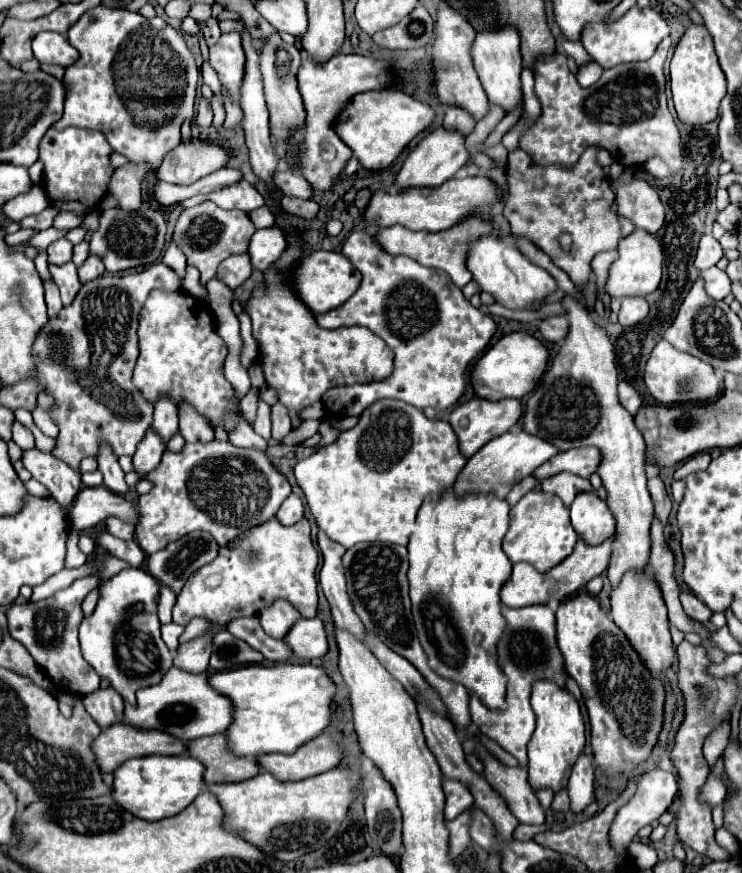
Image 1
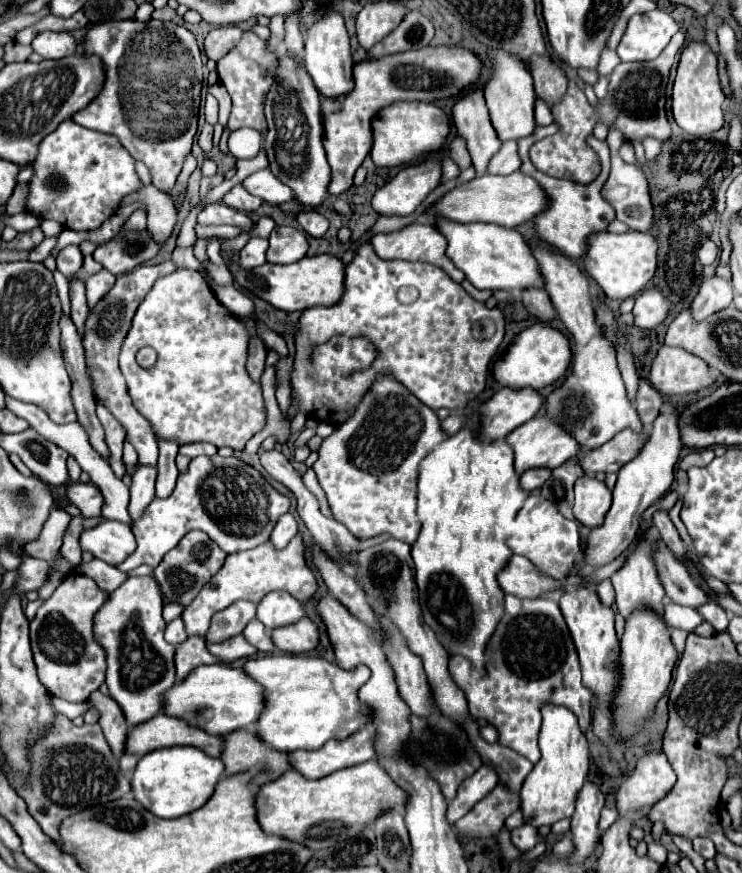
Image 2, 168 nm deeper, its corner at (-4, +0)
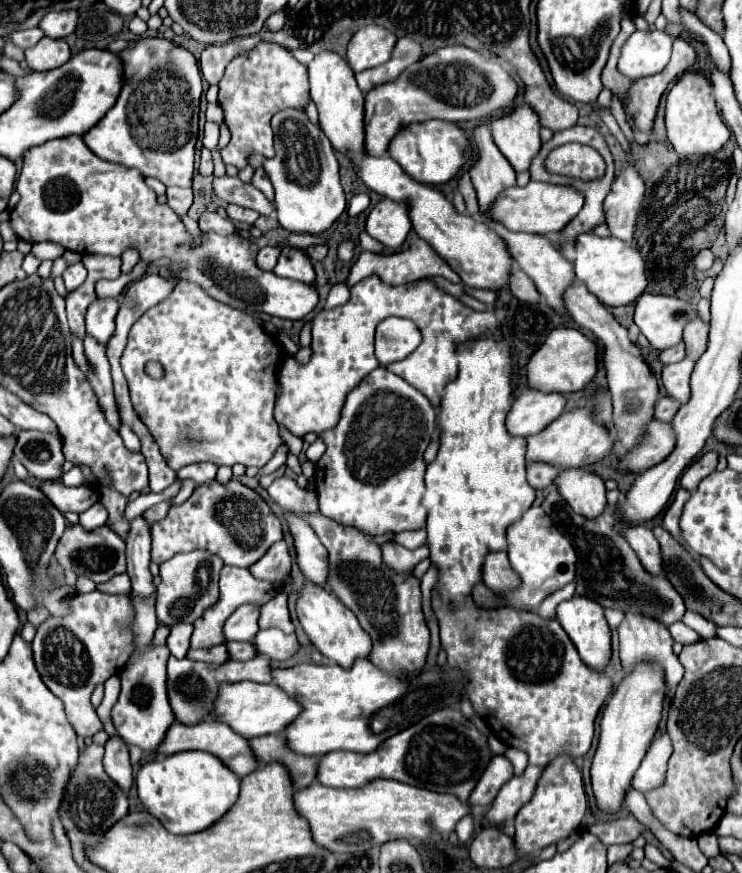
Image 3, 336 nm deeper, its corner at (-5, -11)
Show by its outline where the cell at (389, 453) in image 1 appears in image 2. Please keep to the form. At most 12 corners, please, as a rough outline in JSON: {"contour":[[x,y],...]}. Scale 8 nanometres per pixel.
{"contour":[[381,374],[313,464],[359,540],[413,544],[437,414]]}

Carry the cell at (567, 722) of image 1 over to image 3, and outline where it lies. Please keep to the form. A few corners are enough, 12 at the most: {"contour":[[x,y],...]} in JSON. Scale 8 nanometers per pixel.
{"contour":[[556,755],[516,815],[528,853],[580,827],[588,801],[574,757]]}

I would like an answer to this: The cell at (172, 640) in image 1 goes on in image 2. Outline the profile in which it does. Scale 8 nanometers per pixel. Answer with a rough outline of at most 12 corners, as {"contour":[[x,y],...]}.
{"contour":[[181,616],[167,624],[165,640],[179,644],[187,638]]}

